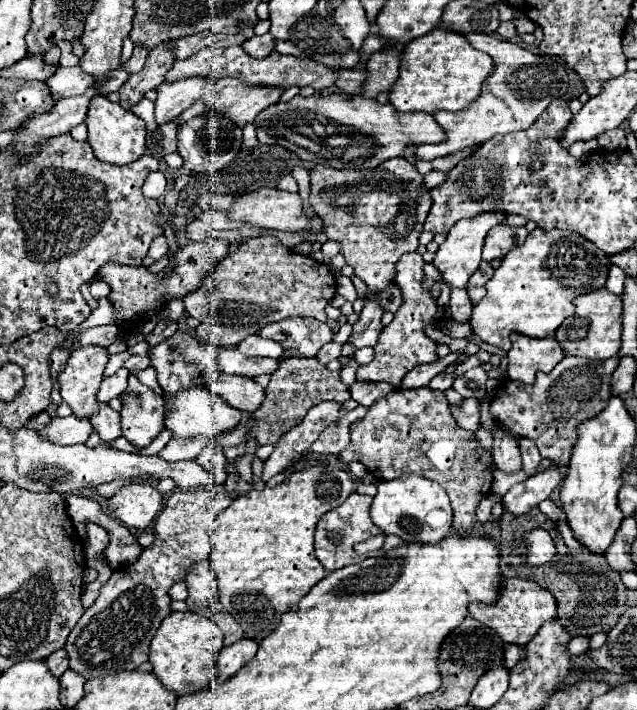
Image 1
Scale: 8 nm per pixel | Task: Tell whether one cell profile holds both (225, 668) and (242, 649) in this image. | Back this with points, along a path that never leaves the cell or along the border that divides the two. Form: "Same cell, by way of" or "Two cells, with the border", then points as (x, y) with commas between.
Same cell, by way of (226, 670)

